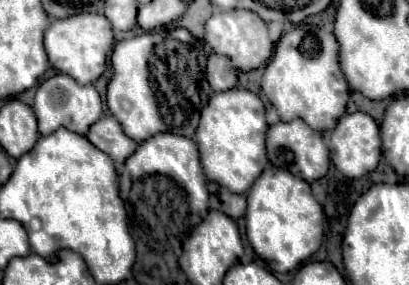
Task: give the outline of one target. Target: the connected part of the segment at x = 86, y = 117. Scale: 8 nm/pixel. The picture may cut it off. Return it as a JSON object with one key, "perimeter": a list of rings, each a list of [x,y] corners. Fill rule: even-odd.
{"perimeter":[[[59,73],[39,85],[39,89],[35,93],[33,111],[37,115],[41,135],[49,135],[53,131],[57,131],[59,127],[65,127],[65,129],[79,133],[79,135],[87,135],[91,123],[95,123],[101,117],[103,103],[101,103],[97,89],[93,87],[93,83],[79,85],[73,77]]]}

